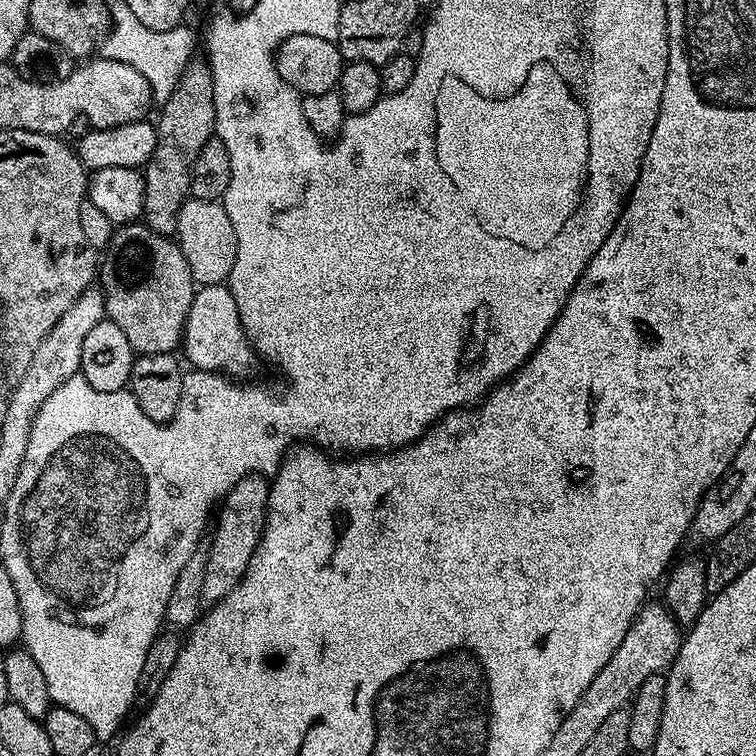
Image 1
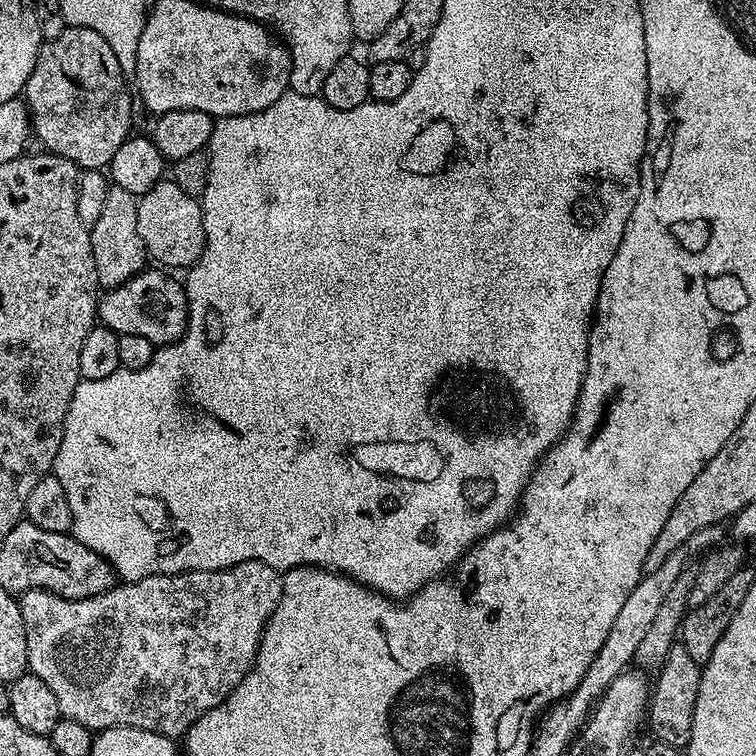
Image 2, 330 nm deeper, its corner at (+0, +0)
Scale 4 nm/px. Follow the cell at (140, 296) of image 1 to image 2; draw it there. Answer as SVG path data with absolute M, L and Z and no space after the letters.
M109 187L102 214L98 222L94 222L94 226L90 229L90 246L94 254L94 266L98 270L98 282L101 289L122 286L139 272L145 271L149 263L148 251L144 249L144 243L138 234L136 201L137 197L132 196L130 190Z

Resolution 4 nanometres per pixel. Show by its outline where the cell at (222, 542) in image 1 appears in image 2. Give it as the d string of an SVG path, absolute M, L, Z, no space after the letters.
M238 562L238 566L213 572L179 572L176 576L147 576L141 580L117 583L109 592L87 596L81 600L67 600L53 592L35 588L19 597L22 622L26 622L28 672L42 678L42 682L50 686L54 698L58 698L60 714L65 720L73 720L91 730L114 726L138 726L138 730L154 730L154 734L180 738L190 730L194 722L198 722L198 718L202 718L202 714L217 708L251 670L253 662L256 661L256 652L260 649L260 635L274 614L282 598L283 589L283 575L274 566L266 566L266 562Z

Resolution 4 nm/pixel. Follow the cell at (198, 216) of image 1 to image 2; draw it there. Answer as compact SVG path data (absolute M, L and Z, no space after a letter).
M165 178L137 199L136 209L138 234L142 238L144 249L157 265L168 270L187 270L196 263L204 249L204 223L197 197L186 194L186 190L179 188L171 178Z

